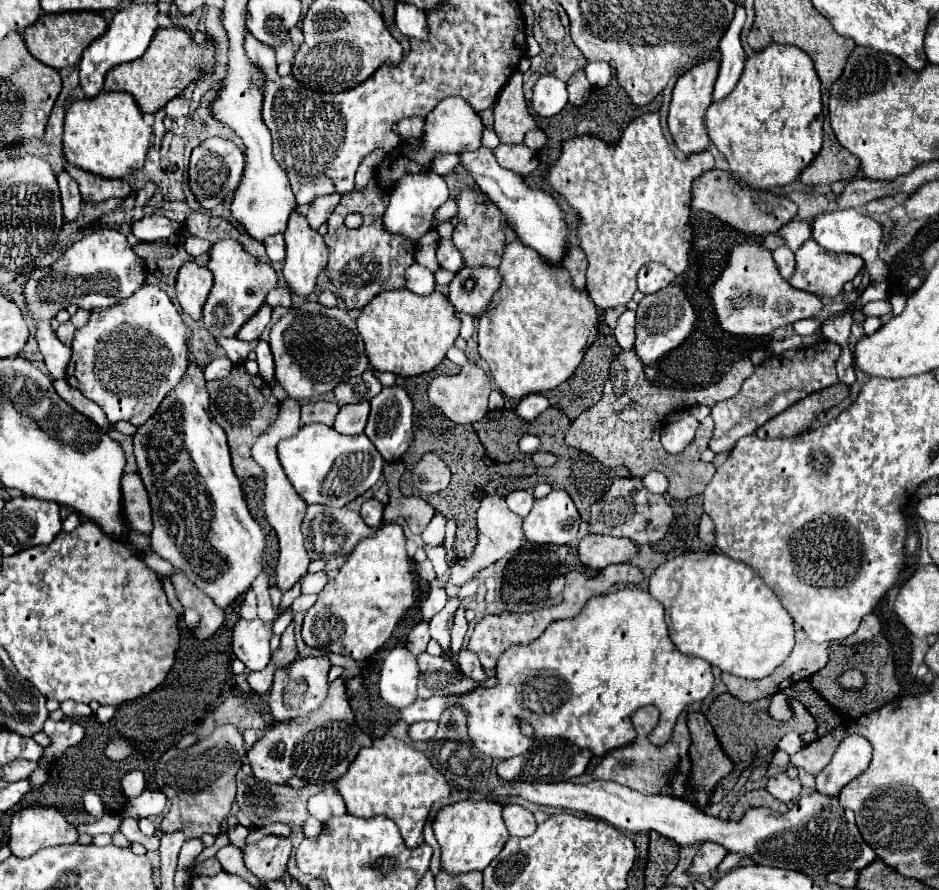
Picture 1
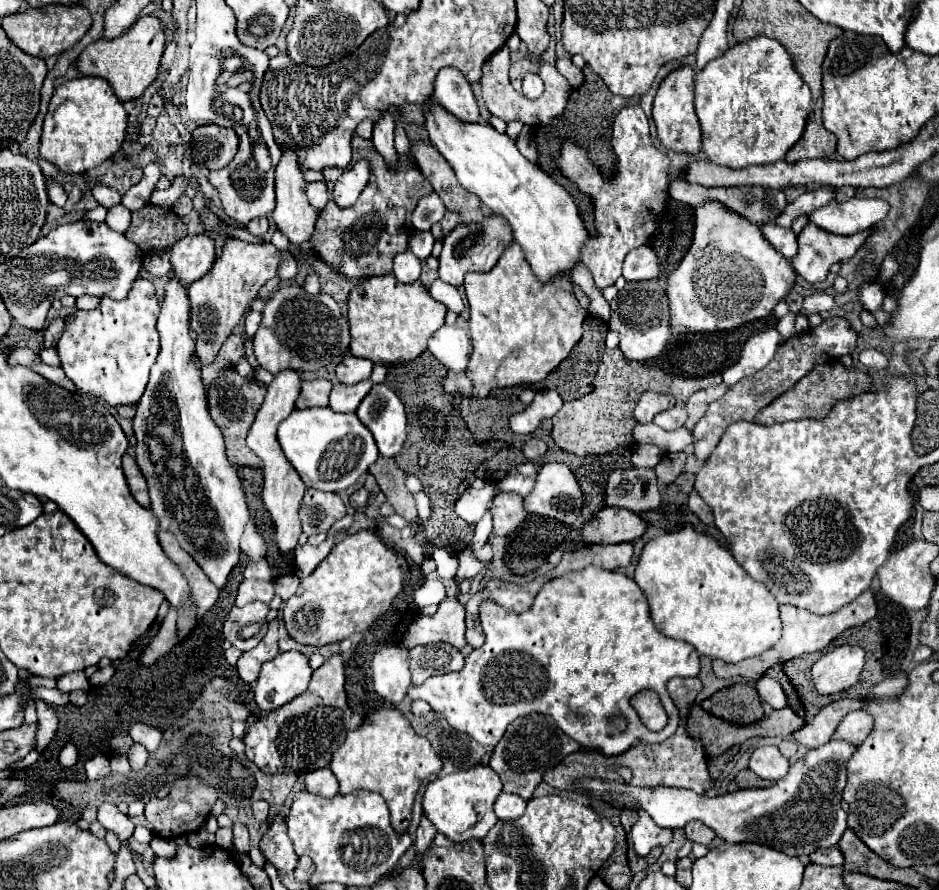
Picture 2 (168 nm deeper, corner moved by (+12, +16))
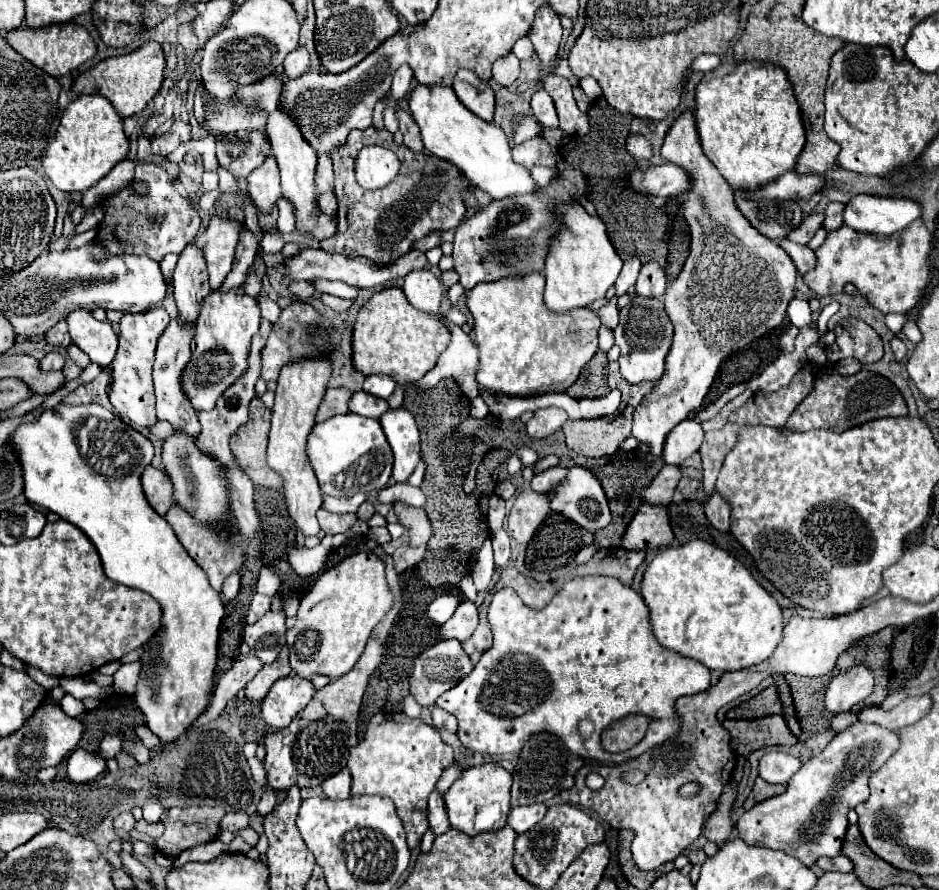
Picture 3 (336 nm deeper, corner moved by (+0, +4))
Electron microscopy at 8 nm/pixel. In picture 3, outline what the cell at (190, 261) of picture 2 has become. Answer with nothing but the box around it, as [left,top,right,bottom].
[196,216,244,290]

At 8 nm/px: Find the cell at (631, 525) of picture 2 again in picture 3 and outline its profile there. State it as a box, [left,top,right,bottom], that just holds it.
[622,504,674,550]

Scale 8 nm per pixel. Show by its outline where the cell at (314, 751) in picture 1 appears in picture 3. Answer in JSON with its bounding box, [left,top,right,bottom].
[264,636,384,790]

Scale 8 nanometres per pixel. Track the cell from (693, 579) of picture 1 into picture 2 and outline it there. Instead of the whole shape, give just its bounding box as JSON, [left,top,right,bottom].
[634,526,782,662]

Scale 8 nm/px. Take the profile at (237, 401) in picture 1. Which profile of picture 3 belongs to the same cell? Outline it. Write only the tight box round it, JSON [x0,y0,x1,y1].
[230,398,282,488]

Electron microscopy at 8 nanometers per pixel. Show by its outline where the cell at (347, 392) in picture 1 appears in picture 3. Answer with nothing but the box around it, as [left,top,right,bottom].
[364,374,396,398]

